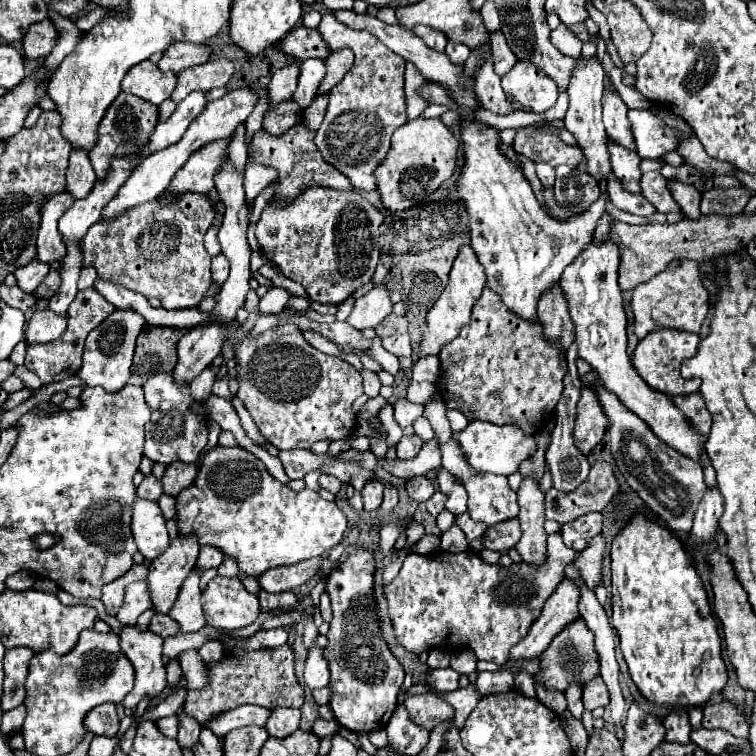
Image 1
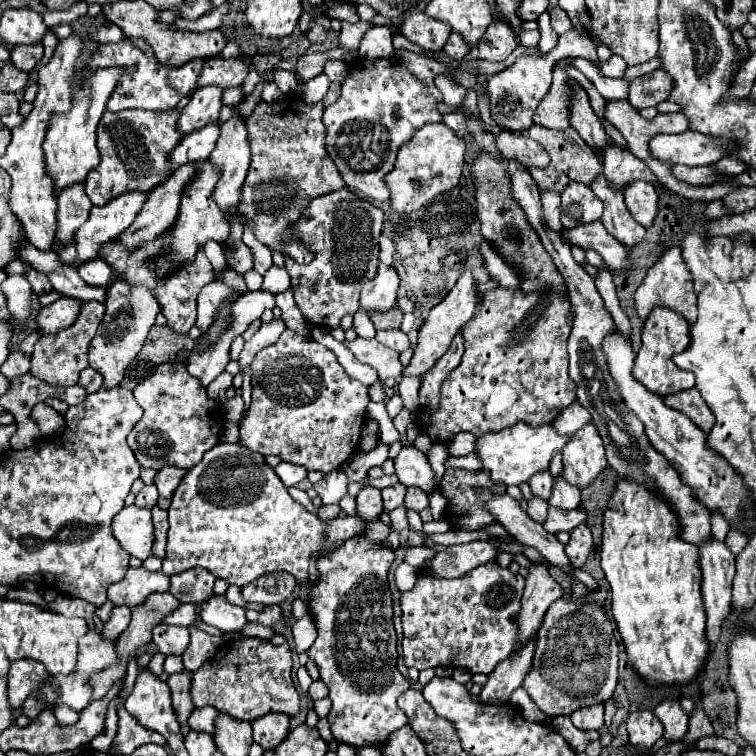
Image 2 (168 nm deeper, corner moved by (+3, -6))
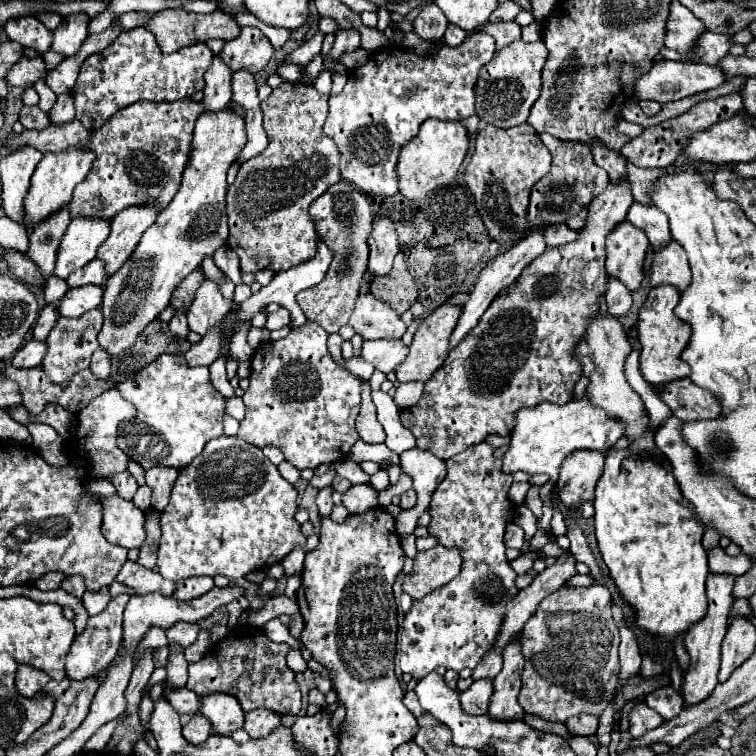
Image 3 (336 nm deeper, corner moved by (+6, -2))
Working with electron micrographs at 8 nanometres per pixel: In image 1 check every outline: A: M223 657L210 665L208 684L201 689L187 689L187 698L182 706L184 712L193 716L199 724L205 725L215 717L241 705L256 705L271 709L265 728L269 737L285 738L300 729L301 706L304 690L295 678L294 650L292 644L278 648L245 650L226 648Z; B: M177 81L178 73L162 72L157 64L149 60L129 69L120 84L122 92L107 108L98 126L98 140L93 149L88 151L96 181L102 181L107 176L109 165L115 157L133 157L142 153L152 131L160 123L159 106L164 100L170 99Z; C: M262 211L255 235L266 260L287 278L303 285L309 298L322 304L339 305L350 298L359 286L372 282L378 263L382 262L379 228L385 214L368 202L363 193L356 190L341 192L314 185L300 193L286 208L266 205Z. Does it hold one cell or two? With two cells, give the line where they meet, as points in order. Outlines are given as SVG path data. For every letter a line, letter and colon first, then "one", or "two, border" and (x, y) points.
A: two, border (271, 709), (277, 706), (299, 709)
B: two, border (122, 92), (131, 93), (158, 107)
C: one

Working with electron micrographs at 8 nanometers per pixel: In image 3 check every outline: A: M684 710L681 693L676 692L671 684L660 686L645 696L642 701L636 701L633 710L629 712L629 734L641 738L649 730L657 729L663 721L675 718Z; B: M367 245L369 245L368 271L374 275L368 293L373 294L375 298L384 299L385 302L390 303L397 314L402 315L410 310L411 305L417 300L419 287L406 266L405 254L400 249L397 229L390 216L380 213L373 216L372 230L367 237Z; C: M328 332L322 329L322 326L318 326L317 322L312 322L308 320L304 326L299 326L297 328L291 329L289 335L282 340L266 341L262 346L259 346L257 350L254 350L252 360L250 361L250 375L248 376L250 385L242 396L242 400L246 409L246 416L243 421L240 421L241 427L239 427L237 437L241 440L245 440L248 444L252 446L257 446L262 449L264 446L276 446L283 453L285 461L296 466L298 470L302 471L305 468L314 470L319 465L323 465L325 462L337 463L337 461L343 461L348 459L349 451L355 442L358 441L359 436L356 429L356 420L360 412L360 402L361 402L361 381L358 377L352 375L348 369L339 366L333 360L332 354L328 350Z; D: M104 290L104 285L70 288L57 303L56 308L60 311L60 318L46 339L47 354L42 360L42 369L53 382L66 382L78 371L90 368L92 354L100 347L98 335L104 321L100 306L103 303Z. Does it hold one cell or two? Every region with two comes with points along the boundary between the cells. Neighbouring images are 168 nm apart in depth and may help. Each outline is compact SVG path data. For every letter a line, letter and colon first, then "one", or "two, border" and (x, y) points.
A: two, border (644, 700), (654, 709), (664, 720)
B: two, border (400, 249), (393, 258), (390, 269), (384, 274), (376, 274), (374, 276)
C: one
D: two, border (99, 308), (89, 309), (77, 317), (60, 317)

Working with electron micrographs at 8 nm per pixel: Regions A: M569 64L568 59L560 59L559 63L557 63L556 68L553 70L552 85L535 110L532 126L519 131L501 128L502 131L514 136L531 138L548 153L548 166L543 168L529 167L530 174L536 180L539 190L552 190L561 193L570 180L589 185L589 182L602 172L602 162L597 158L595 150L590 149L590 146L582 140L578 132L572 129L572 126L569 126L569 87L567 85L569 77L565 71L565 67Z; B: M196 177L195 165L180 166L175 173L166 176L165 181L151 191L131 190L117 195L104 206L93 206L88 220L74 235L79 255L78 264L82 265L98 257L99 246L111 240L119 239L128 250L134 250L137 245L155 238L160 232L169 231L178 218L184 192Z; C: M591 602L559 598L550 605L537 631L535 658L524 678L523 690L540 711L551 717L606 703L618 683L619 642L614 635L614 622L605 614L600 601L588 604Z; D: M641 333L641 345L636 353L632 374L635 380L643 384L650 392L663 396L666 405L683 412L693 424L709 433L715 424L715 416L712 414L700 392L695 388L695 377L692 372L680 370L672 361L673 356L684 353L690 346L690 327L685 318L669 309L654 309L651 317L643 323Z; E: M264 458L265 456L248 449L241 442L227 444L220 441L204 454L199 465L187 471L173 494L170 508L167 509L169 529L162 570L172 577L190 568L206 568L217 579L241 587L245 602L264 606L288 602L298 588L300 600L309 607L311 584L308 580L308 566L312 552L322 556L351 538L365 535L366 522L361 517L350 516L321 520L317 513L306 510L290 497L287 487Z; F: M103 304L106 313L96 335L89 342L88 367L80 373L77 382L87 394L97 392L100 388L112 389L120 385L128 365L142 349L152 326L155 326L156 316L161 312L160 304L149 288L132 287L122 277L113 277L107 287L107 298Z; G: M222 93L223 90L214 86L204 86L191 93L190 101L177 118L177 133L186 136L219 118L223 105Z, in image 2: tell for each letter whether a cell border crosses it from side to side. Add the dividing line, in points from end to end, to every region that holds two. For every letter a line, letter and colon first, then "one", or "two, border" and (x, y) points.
A: two, border (533, 123), (540, 123), (545, 127), (555, 129), (568, 127)
B: two, border (151, 191), (134, 220), (119, 238)
C: one
D: two, border (694, 388), (691, 387), (677, 391), (663, 397)
E: two, border (240, 586), (256, 579), (263, 573), (283, 570), (293, 577), (298, 587)
F: two, border (88, 367), (92, 367), (101, 376), (103, 387)
G: one

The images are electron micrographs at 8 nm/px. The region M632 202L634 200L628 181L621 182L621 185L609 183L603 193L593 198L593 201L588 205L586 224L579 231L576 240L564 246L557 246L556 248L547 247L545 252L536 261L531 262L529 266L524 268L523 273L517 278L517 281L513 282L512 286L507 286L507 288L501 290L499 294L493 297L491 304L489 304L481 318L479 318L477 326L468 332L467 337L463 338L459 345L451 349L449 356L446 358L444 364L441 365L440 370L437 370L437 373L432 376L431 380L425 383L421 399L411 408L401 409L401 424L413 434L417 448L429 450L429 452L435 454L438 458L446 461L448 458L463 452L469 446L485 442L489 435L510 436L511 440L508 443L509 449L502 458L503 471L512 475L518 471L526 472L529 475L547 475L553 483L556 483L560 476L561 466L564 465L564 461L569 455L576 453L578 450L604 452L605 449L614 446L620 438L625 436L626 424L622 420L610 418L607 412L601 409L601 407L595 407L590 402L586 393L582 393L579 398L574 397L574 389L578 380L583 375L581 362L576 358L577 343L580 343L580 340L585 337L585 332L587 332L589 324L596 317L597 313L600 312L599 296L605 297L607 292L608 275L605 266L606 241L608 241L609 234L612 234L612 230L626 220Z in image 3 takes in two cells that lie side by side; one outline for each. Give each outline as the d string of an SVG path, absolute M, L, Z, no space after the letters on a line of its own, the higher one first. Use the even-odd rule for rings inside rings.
M628 181L621 182L621 185L609 183L603 193L593 198L593 201L588 205L586 224L579 231L576 240L564 246L557 246L556 248L547 247L545 252L536 261L531 262L529 266L524 268L523 273L517 278L517 281L513 282L512 286L507 286L507 288L501 290L499 294L493 297L491 304L489 304L481 318L479 318L477 326L468 332L467 337L463 338L459 345L451 349L440 370L437 370L437 373L432 376L431 380L425 383L421 399L411 408L401 409L401 424L413 434L417 448L429 450L429 452L435 454L438 458L446 461L448 458L463 452L469 446L485 442L489 435L510 436L515 425L516 413L523 408L538 406L538 404L545 401L554 402L557 405L565 405L566 402L573 399L575 386L583 375L581 362L576 358L576 346L585 337L585 332L587 332L593 318L600 312L599 296L605 297L607 292L608 275L605 266L606 241L608 241L609 234L612 234L612 230L626 220L632 202L634 200Z
M588 395L573 397L565 405L541 402L538 406L517 411L515 425L510 434L508 451L502 458L503 471L514 474L518 471L529 475L547 475L553 483L559 479L565 459L578 450L604 452L625 436L626 424L618 418L610 418L601 407L595 407Z

